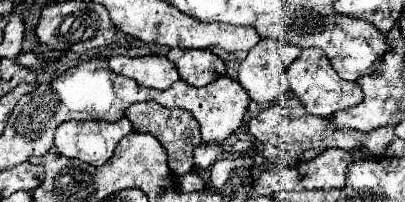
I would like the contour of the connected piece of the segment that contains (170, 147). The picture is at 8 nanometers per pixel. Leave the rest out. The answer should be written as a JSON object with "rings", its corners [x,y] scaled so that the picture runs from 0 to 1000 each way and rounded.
{"rings":[[[341,510],[326,520],[321,540],[311,540],[306,559],[326,609],[328,649],[343,658],[370,658],[410,738],[415,767],[415,827],[430,866],[454,866],[474,847],[474,748],[479,728],[489,728],[499,708],[494,678],[494,629],[484,599],[469,599],[454,569],[454,550],[410,550],[400,530],[390,530],[390,510]]]}

